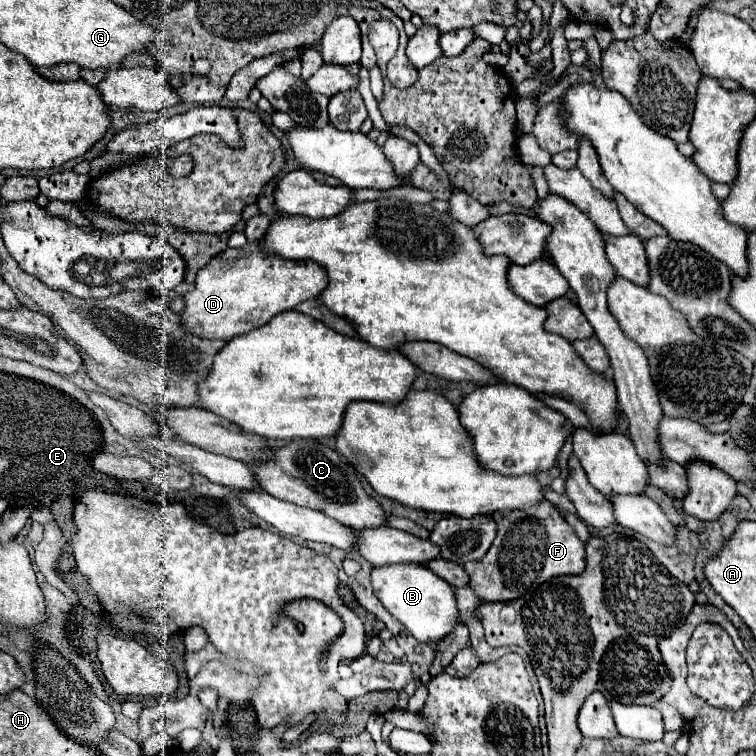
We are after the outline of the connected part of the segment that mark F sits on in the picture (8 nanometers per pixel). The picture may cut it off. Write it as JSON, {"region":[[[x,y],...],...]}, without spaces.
{"region":[[[549,500],[525,510],[497,510],[491,516],[497,522],[495,542],[483,560],[465,564],[469,588],[479,602],[509,602],[523,596],[527,584],[543,584],[553,576],[581,574],[585,570],[585,544]]]}

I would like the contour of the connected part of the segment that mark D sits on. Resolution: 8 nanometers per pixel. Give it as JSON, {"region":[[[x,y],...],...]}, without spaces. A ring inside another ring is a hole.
{"region":[[[257,242],[247,244],[243,248],[229,248],[219,256],[211,258],[211,262],[197,272],[195,288],[183,294],[185,308],[179,314],[179,326],[185,332],[203,340],[229,340],[235,334],[245,334],[253,328],[267,324],[279,312],[291,310],[305,300],[317,298],[325,286],[327,286],[327,276],[323,268],[319,268],[319,264],[315,262],[291,262],[273,256],[263,256],[263,252],[259,252]]]}

